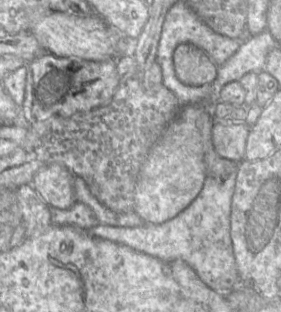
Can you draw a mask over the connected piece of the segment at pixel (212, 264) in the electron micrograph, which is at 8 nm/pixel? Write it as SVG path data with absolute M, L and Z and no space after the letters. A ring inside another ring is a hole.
M233 171L223 181L206 176L200 193L190 205L165 222L158 224L145 223L139 227L122 227L98 223L87 229L87 232L90 235L129 246L136 251L163 261L182 260L196 272L200 280L209 288L216 292L230 292L240 281L230 236L231 203L235 191L236 177L236 171Z

